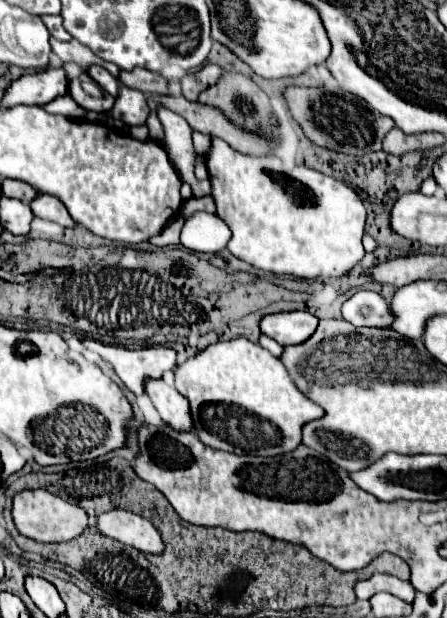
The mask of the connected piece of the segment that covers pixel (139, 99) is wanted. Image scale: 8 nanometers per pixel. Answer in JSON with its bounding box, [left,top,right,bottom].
[110,88,150,126]

